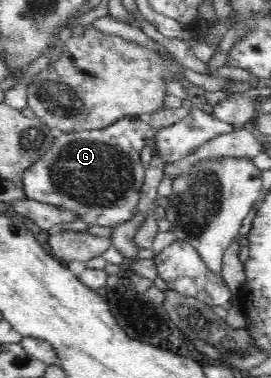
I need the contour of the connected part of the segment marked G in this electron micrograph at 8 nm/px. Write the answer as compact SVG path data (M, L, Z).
M139 116L122 117L105 129L63 133L61 137L55 139L53 147L47 150L38 162L23 172L25 198L59 207L62 205L77 213L81 220L90 225L111 227L129 221L137 209L146 173L145 165L141 164L141 151L145 146L153 145L155 135L156 129L151 128Z

